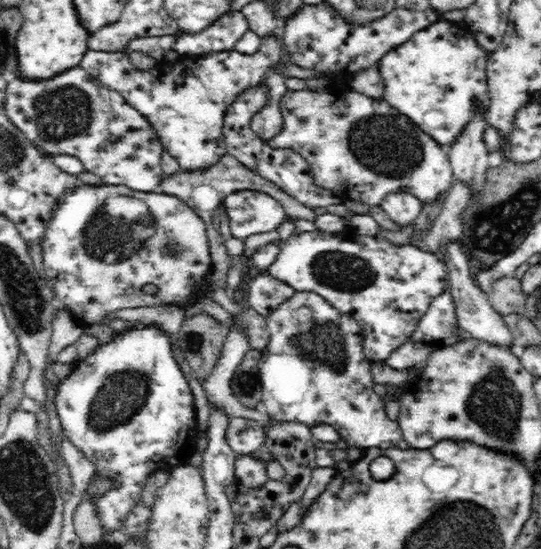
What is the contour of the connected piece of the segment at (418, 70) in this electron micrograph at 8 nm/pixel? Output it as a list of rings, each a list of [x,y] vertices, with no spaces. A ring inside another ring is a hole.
[[[437,18],[431,26],[416,32],[411,40],[407,40],[403,46],[397,46],[395,50],[387,52],[379,60],[379,74],[385,84],[385,100],[401,110],[403,114],[409,114],[409,118],[421,126],[429,137],[446,149],[458,140],[466,126],[475,116],[475,110],[487,110],[490,99],[487,86],[487,61],[488,54],[481,49],[475,41],[470,29],[462,23],[453,23],[446,18]]]

